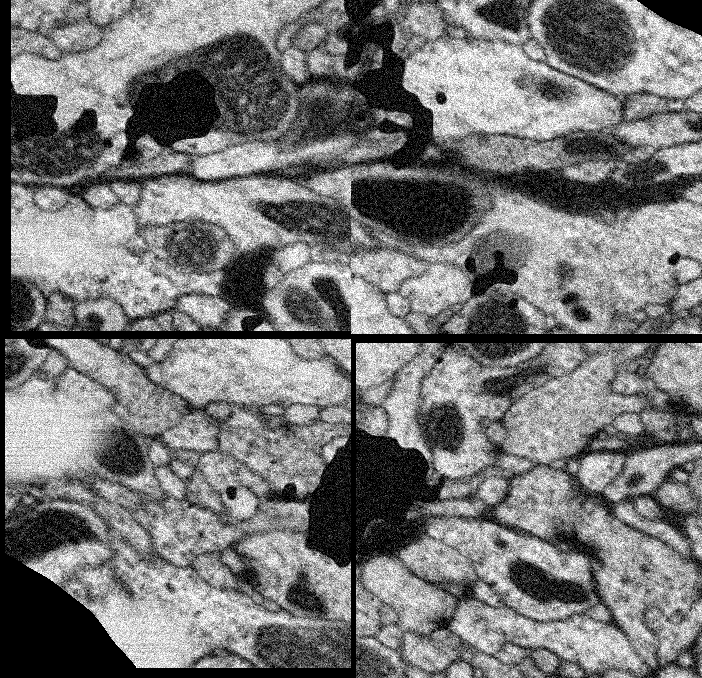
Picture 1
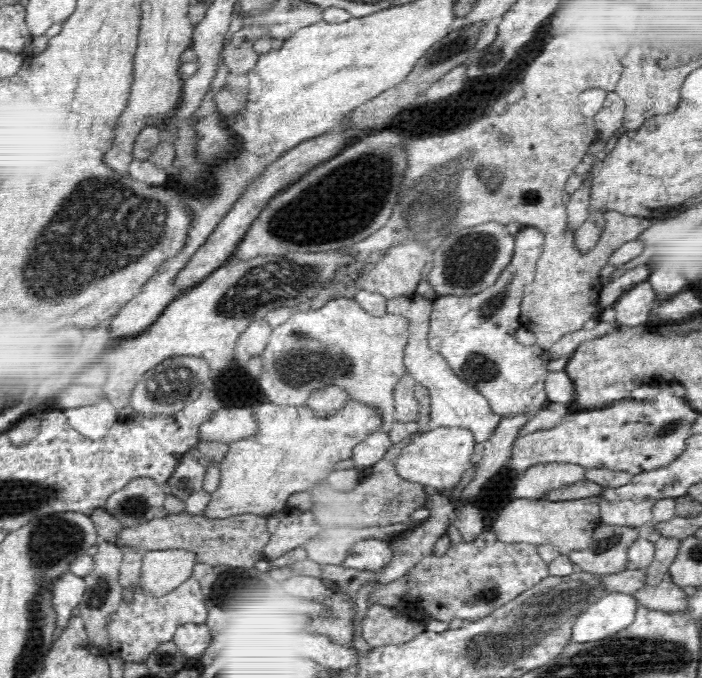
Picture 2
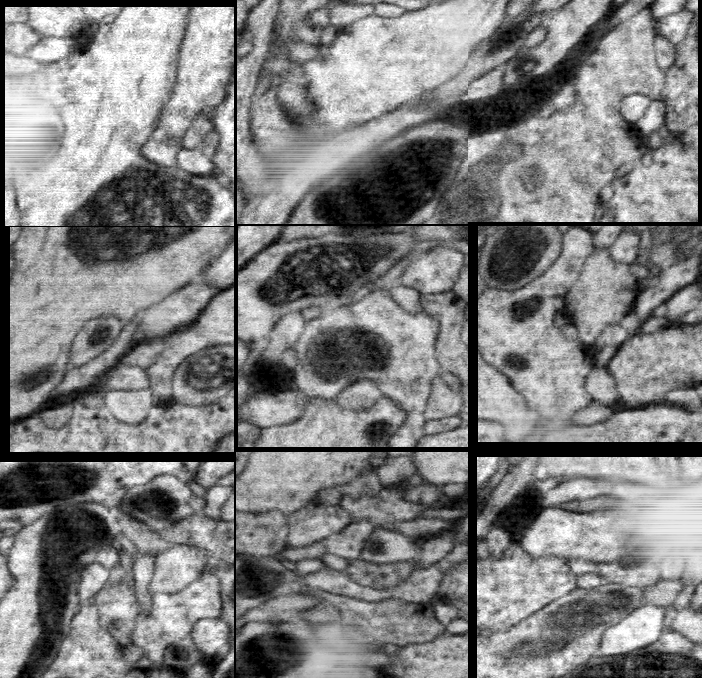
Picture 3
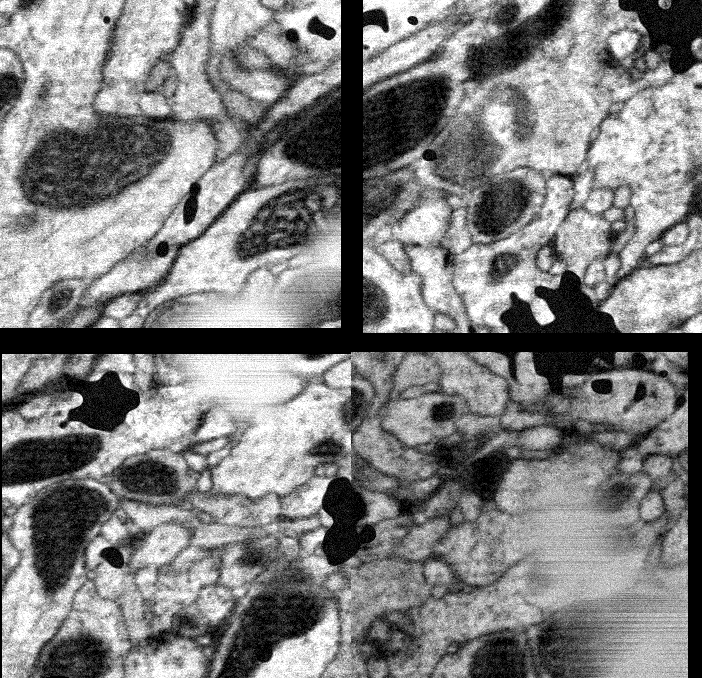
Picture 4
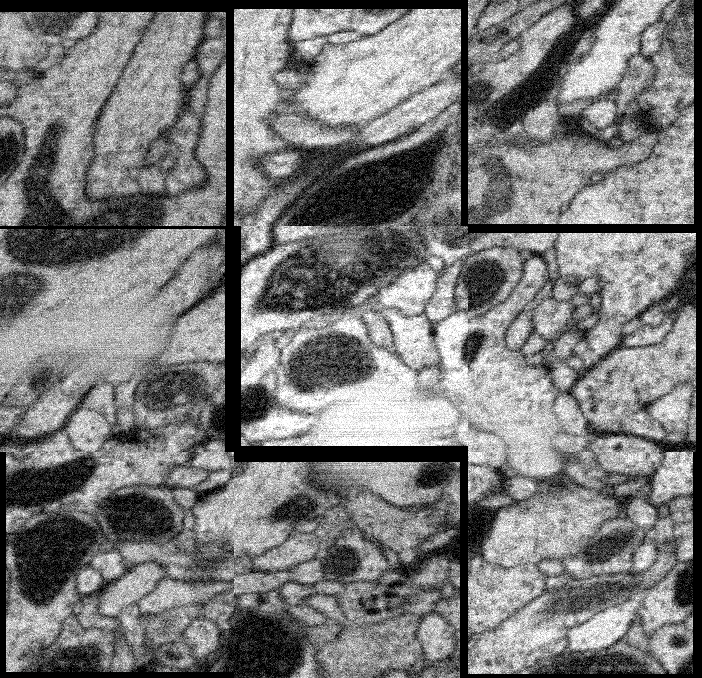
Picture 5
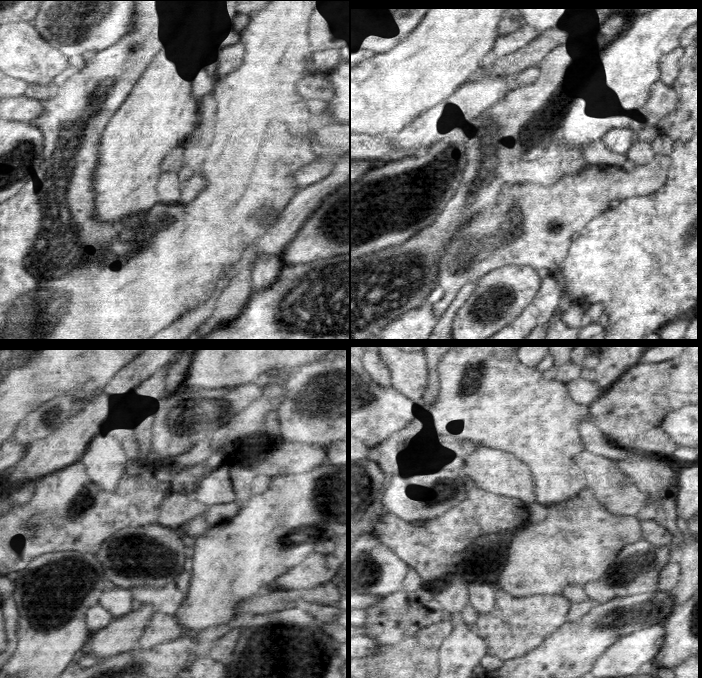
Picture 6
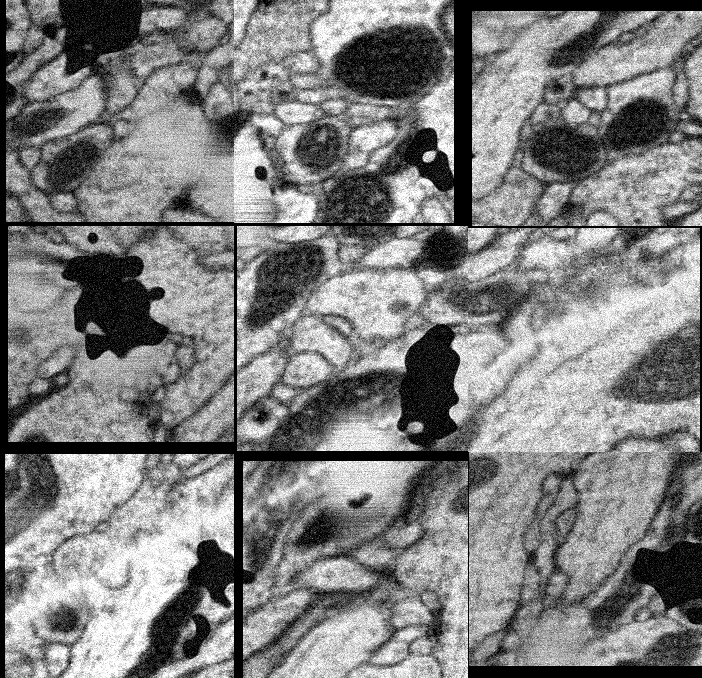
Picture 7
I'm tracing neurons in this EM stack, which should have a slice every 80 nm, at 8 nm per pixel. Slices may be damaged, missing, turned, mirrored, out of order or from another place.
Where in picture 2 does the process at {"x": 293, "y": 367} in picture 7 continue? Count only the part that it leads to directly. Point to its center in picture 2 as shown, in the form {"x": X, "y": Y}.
{"x": 400, "y": 272}

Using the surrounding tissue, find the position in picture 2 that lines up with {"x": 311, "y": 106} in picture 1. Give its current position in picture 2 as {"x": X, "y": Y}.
{"x": 183, "y": 199}

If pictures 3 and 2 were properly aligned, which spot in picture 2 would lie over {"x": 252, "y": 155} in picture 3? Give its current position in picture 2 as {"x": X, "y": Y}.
{"x": 208, "y": 170}

